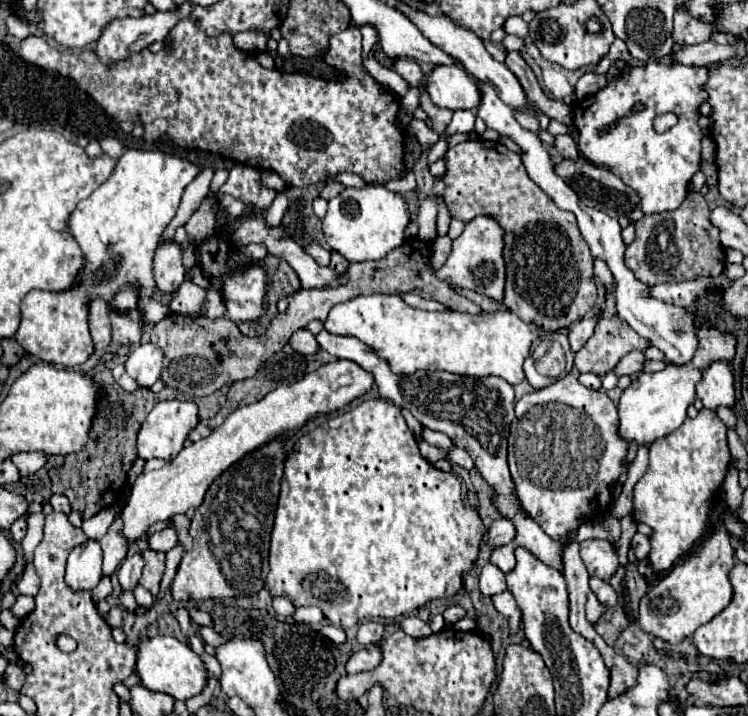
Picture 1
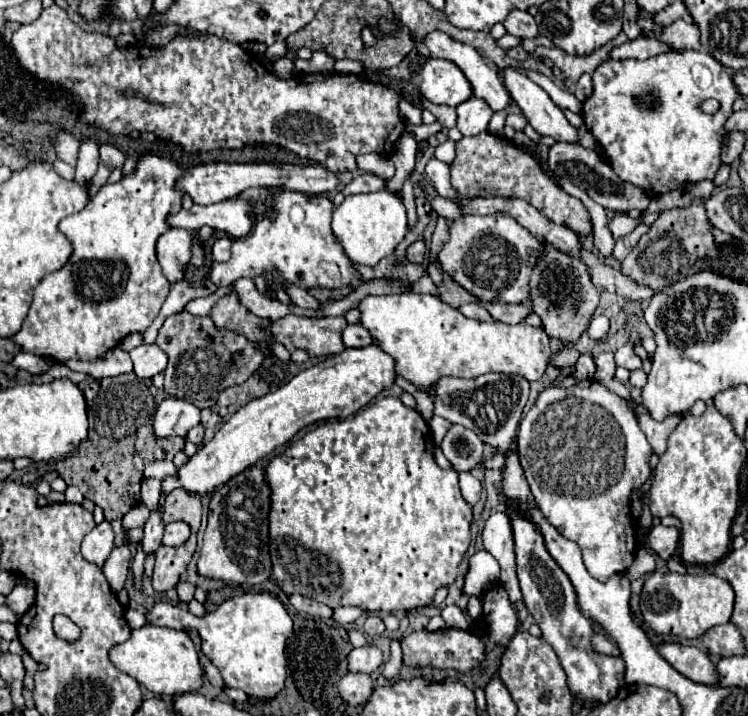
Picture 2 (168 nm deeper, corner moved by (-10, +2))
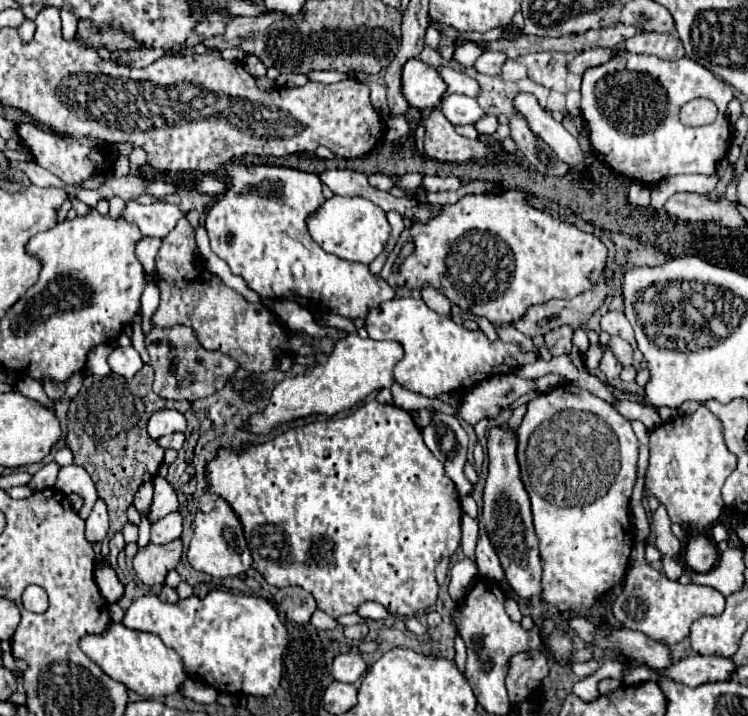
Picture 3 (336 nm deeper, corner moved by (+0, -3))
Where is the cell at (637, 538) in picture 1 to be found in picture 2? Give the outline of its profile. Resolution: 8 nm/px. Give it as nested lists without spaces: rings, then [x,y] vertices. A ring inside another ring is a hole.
[[[654,526],[654,530],[650,532],[650,540],[648,540],[648,548],[652,548],[660,558],[670,560],[676,556],[678,550],[678,538],[680,538],[680,530],[674,526]]]

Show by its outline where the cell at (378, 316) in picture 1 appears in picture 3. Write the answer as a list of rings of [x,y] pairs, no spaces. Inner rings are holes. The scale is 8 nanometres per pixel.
[[[414,297],[392,299],[378,309],[370,309],[366,315],[366,331],[376,341],[398,341],[402,345],[404,357],[394,367],[394,381],[424,397],[456,393],[476,381],[488,379],[496,373],[514,371],[538,359],[534,351],[522,351],[518,343],[504,343],[500,339],[490,341],[482,331],[468,331]],[[502,365],[508,365],[510,369],[498,369]]]

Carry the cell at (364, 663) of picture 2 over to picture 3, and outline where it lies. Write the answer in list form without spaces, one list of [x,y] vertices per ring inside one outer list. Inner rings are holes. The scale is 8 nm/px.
[[[342,653],[334,659],[332,675],[336,681],[356,683],[366,673],[366,661],[360,653]]]

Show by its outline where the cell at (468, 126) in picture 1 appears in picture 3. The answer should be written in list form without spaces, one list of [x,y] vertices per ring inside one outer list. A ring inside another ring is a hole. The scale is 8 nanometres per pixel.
[[[466,95],[444,97],[440,109],[452,125],[474,125],[484,115],[478,101]]]

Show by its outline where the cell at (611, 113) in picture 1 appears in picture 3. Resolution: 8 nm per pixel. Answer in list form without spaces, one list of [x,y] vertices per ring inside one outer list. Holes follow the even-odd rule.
[[[620,49],[608,63],[592,67],[584,73],[582,79],[582,119],[588,125],[588,137],[596,155],[608,163],[616,173],[640,181],[646,187],[658,185],[664,177],[672,175],[714,175],[716,163],[726,155],[730,147],[730,123],[726,119],[726,105],[732,101],[732,87],[718,79],[714,73],[694,63],[688,57],[666,61],[654,55],[632,55]],[[706,97],[716,103],[718,117],[714,123],[704,127],[686,127],[682,125],[678,111],[684,103]]]

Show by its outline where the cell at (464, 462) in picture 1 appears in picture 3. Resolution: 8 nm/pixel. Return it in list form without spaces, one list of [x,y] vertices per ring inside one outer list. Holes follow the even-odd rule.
[[[434,413],[432,423],[422,431],[426,447],[442,461],[446,475],[454,481],[458,495],[464,497],[472,489],[472,483],[464,475],[466,453],[468,453],[468,435],[460,421],[454,415]]]

